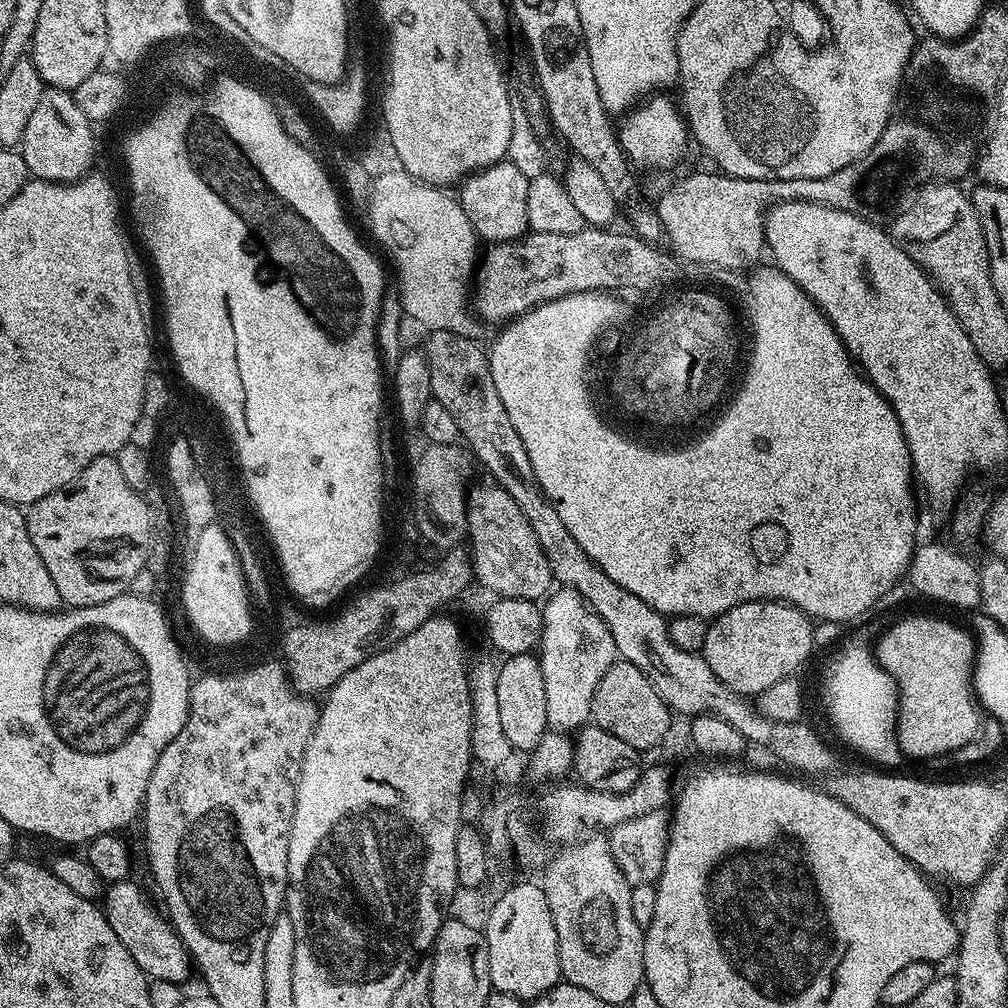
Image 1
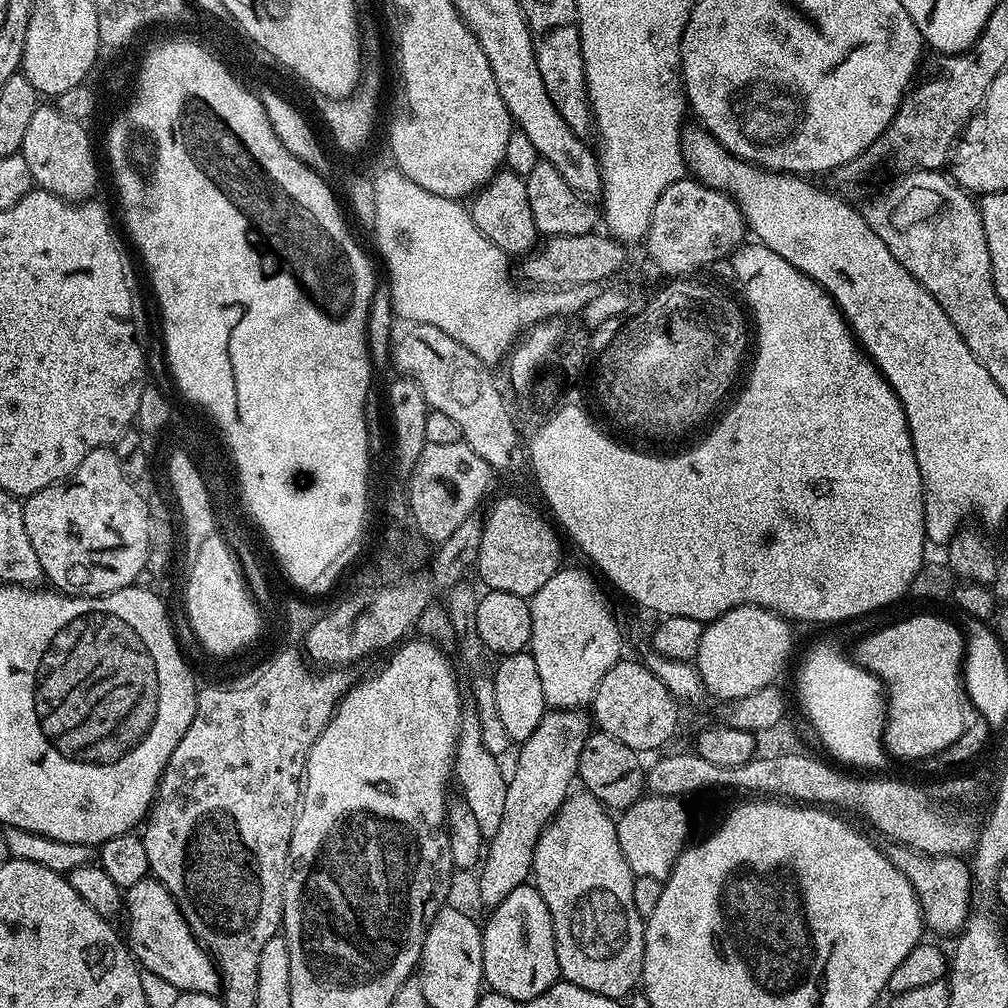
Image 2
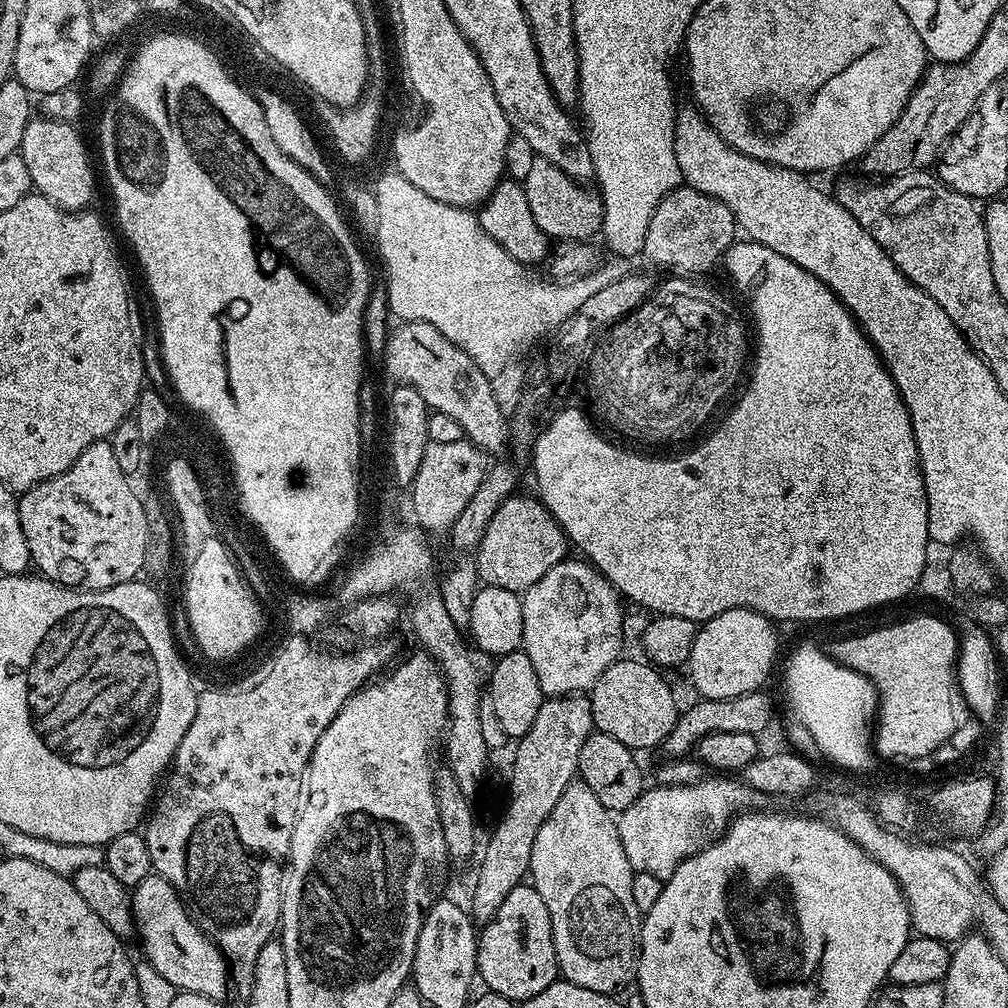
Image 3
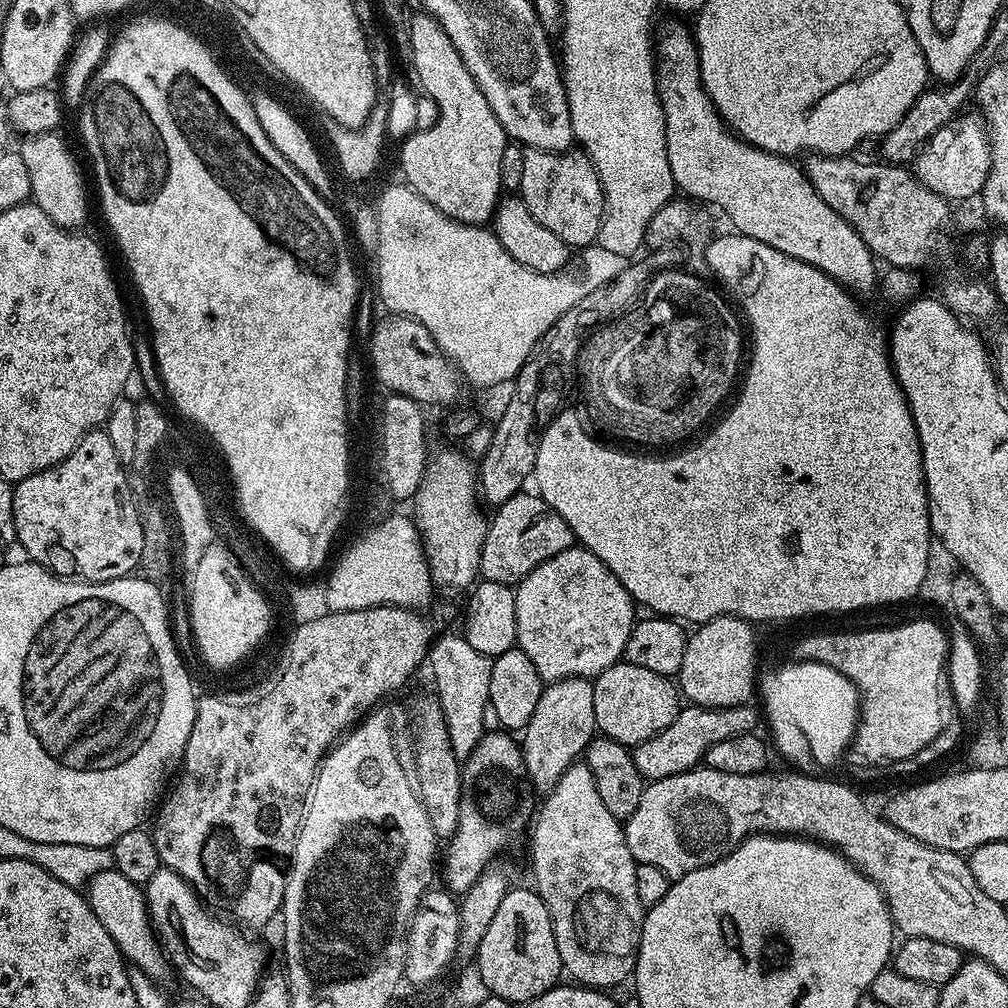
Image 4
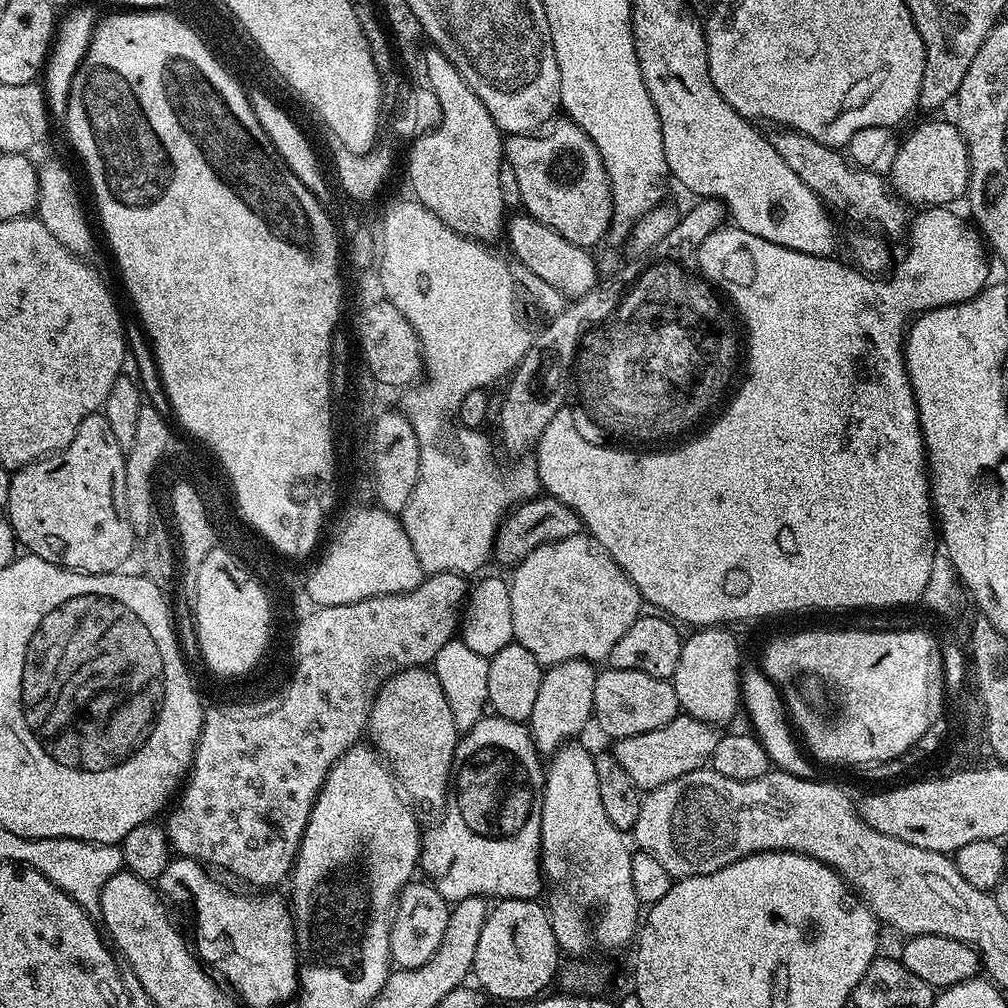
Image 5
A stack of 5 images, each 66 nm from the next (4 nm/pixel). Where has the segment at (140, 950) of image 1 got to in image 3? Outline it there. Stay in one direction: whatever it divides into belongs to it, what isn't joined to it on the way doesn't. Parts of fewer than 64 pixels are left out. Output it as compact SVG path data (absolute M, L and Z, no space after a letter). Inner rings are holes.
M158 875L147 876L131 889L132 919L134 932L140 935L140 944L144 947L143 959L170 986L181 992L202 994L206 998L218 1001L225 999L224 995L230 992L230 973L228 961L216 947L216 943L192 921L192 915L184 907L179 892L166 882L166 878Z

